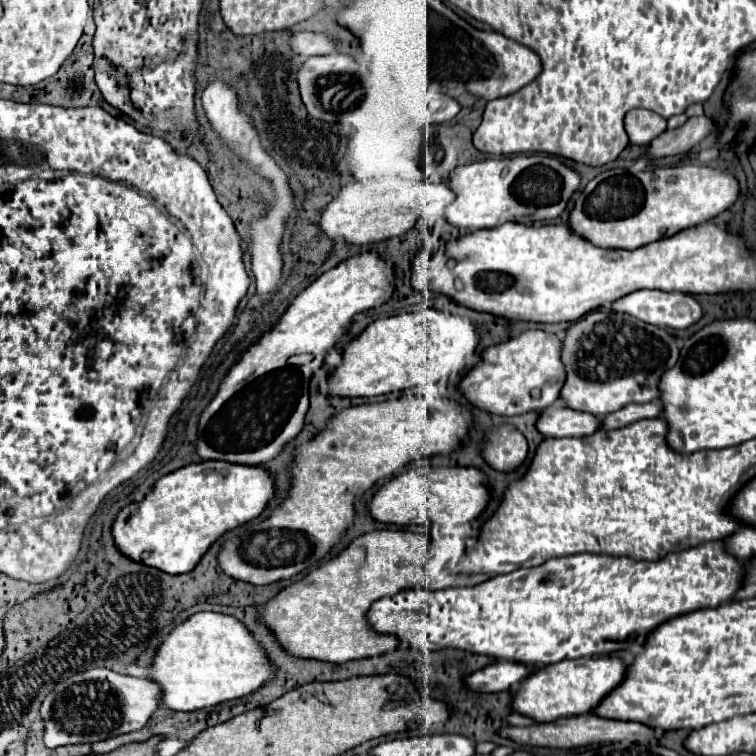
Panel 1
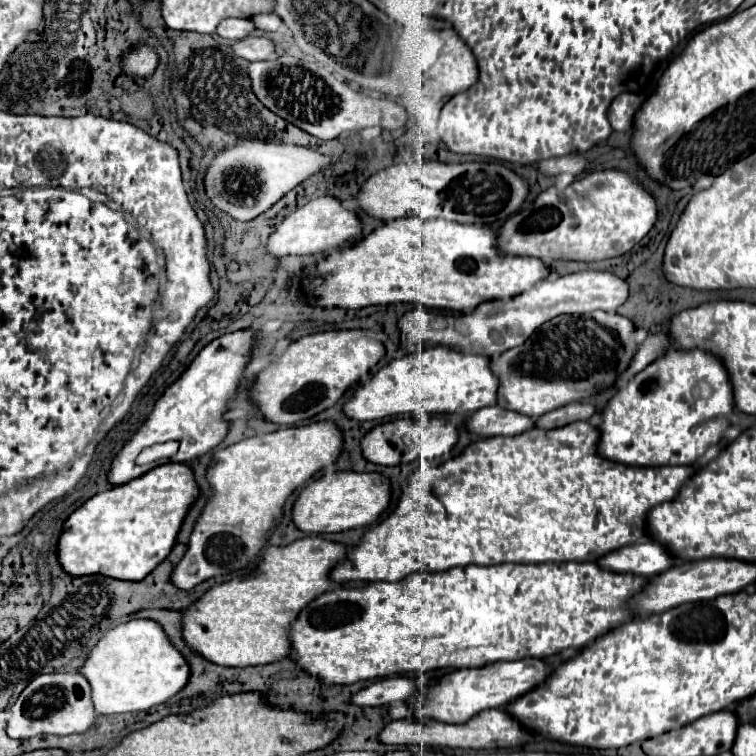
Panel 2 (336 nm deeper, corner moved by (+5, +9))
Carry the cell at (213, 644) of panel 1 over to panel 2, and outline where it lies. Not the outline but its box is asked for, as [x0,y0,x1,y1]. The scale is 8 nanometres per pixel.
[81,619,191,715]

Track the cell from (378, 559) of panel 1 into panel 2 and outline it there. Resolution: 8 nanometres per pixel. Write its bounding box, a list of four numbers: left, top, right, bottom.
[183,535,367,667]

